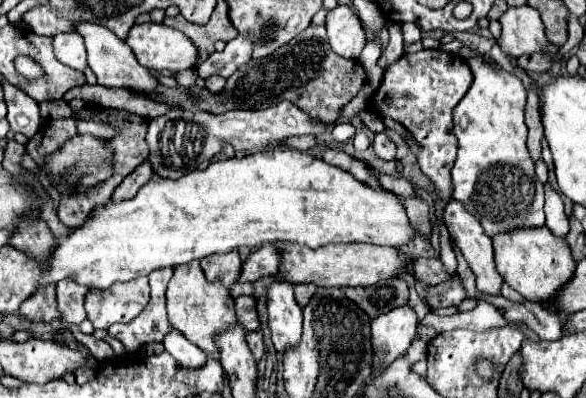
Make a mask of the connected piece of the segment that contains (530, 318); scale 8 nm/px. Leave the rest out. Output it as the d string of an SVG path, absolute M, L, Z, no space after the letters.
M483 297L483 299L489 299L489 303L497 305L499 309L505 309L505 317L513 323L523 323L527 325L533 333L539 335L539 339L545 339L545 341L557 341L563 337L561 329L561 321L555 313L549 313L547 309L543 309L541 305L533 305L529 301L525 303L511 303L511 301L505 301L503 297Z

